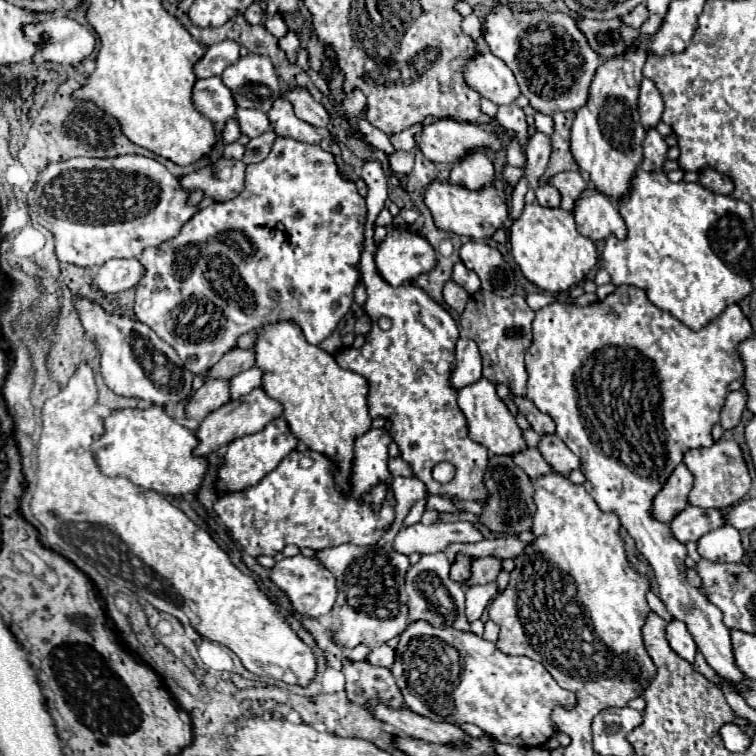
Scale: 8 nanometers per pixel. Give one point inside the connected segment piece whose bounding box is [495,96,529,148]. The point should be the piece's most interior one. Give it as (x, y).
(511, 116)

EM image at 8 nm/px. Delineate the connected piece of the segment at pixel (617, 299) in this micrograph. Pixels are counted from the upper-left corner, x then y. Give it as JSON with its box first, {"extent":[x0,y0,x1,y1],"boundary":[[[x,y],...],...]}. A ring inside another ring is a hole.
{"extent":[525,286,753,680],"boundary":[[[617,286],[617,290],[613,294],[609,294],[603,302],[597,300],[589,306],[575,306],[575,304],[561,304],[561,302],[553,302],[549,306],[543,306],[541,310],[535,312],[535,320],[533,320],[533,340],[531,340],[531,346],[527,348],[525,352],[525,364],[527,364],[527,374],[529,374],[529,380],[527,380],[527,398],[543,412],[543,414],[549,414],[555,422],[555,434],[567,444],[567,448],[579,456],[581,460],[581,466],[579,470],[583,472],[585,476],[585,490],[589,492],[589,496],[597,502],[597,506],[605,512],[617,512],[619,514],[619,520],[621,520],[621,526],[627,528],[627,532],[633,536],[639,552],[649,560],[649,564],[653,566],[655,570],[655,578],[657,578],[657,584],[659,584],[659,598],[663,600],[663,604],[667,606],[667,610],[671,612],[671,616],[675,616],[677,620],[685,622],[691,636],[695,638],[695,644],[697,648],[703,652],[705,660],[709,662],[709,666],[719,674],[719,676],[727,676],[727,680],[745,680],[745,676],[739,672],[739,668],[735,668],[735,658],[731,656],[731,638],[729,638],[729,628],[723,624],[723,614],[717,606],[713,606],[707,596],[691,586],[687,580],[685,580],[685,556],[687,556],[687,550],[683,544],[679,544],[679,540],[675,540],[671,536],[671,532],[667,532],[667,526],[663,522],[657,522],[653,516],[651,516],[651,500],[655,498],[655,492],[659,492],[659,488],[663,488],[667,476],[675,470],[675,466],[683,460],[683,454],[691,448],[705,448],[705,446],[711,446],[713,444],[713,438],[711,438],[711,428],[713,424],[719,422],[719,408],[723,408],[723,400],[727,396],[727,386],[729,382],[733,380],[739,380],[743,376],[743,364],[735,352],[737,344],[743,342],[745,338],[749,338],[753,334],[751,330],[751,324],[749,320],[743,316],[741,308],[737,304],[729,304],[725,306],[725,310],[721,312],[721,316],[717,316],[715,320],[711,320],[707,326],[703,326],[701,330],[691,330],[687,328],[685,324],[681,324],[679,320],[675,320],[669,312],[663,312],[659,308],[655,308],[647,294],[639,288],[631,288],[631,286]],[[623,294],[629,294],[629,304],[623,304],[621,302],[621,296]]]}

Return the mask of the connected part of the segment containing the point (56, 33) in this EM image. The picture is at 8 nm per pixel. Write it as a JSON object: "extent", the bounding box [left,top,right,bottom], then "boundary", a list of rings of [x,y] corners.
{"extent":[25,16,95,64],"boundary":[[[47,16],[35,24],[25,24],[27,40],[39,46],[45,60],[57,64],[79,64],[95,48],[95,36],[89,28],[65,16]]]}

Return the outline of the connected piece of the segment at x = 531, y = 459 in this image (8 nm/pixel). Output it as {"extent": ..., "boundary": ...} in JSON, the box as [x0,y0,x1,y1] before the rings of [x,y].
{"extent":[511,448,551,478],"boundary":[[[527,448],[523,452],[515,452],[511,458],[517,466],[521,466],[527,472],[529,478],[541,476],[543,472],[551,472],[551,466],[543,460],[543,456],[539,454],[537,448]]]}

